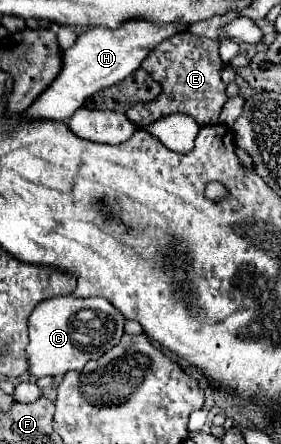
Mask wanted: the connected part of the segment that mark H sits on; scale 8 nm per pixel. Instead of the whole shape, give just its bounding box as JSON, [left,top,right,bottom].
[22,20,186,122]

